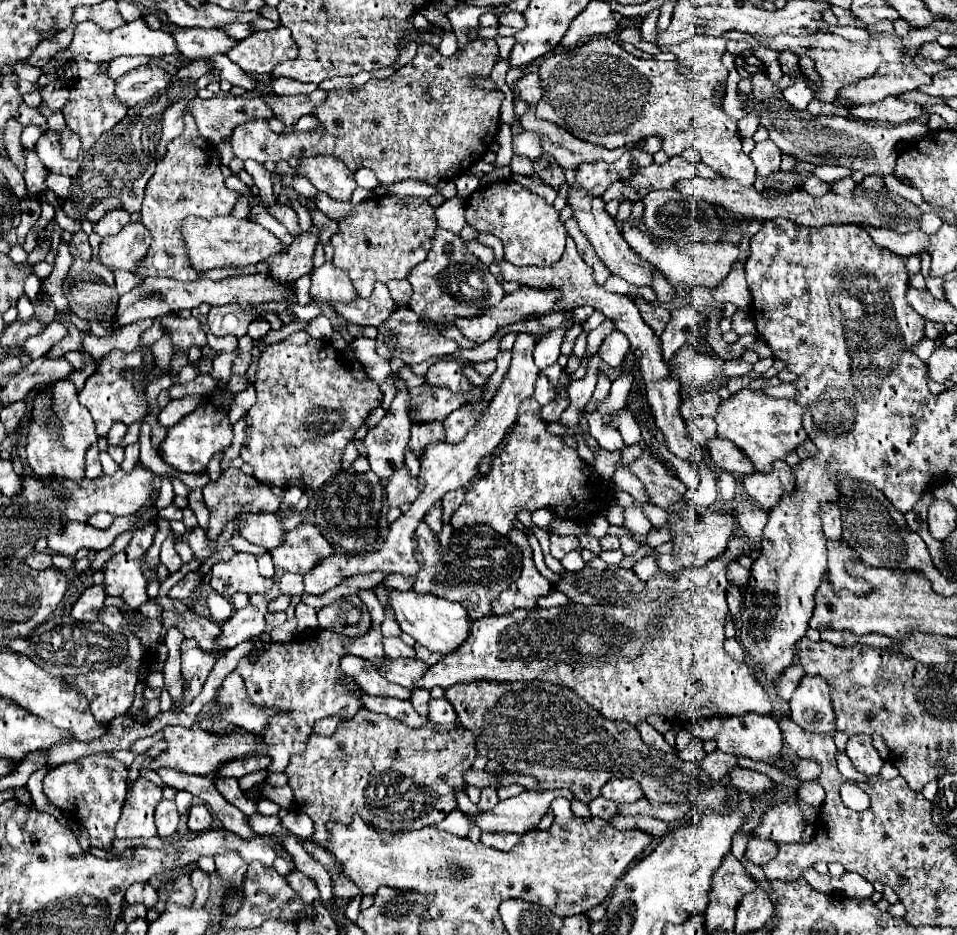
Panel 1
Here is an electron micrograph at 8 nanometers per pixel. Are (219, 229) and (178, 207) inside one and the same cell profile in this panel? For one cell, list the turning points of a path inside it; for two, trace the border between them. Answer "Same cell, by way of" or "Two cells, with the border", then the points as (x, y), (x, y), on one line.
Two cells, with the border (199, 273), (191, 266), (189, 255), (186, 255), (186, 246), (181, 236), (183, 220), (190, 215), (212, 219), (230, 214)

